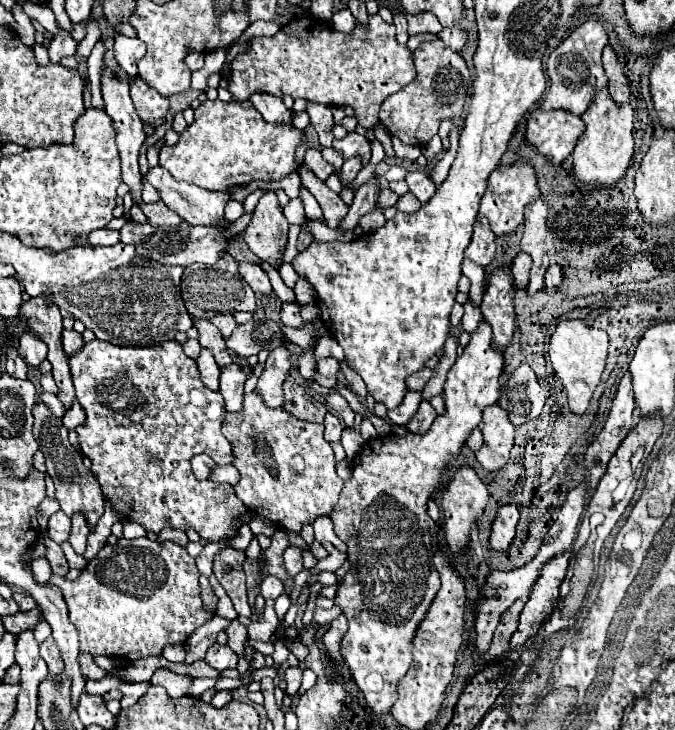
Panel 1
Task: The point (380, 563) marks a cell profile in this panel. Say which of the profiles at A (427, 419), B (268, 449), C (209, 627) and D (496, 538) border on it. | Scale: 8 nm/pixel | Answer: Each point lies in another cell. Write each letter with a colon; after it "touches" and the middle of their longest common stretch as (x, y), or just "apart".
A: touches (425, 431)
B: touches (338, 499)
C: apart
D: apart

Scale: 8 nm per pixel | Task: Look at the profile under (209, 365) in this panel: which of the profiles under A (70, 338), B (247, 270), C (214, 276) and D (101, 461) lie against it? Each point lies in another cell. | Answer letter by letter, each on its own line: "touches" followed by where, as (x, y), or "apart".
A: apart
B: apart
C: apart
D: touches (200, 378)

